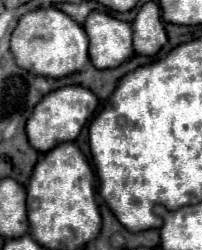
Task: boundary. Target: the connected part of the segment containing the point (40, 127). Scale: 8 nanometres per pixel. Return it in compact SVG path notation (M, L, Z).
M64 86L64 88L58 88L54 92L46 94L36 104L30 120L26 122L26 134L28 134L30 144L38 152L48 152L60 142L76 140L80 130L93 117L98 105L99 100L96 98L96 94L84 86Z

